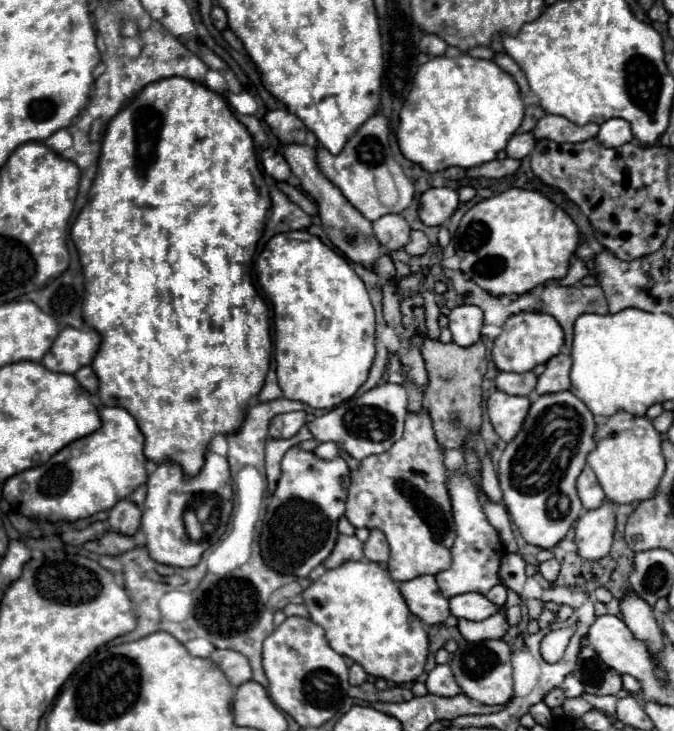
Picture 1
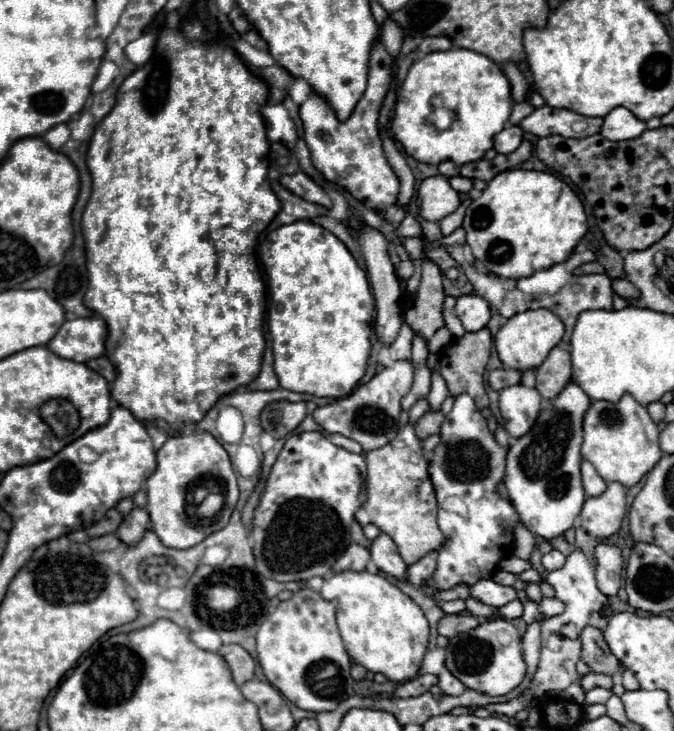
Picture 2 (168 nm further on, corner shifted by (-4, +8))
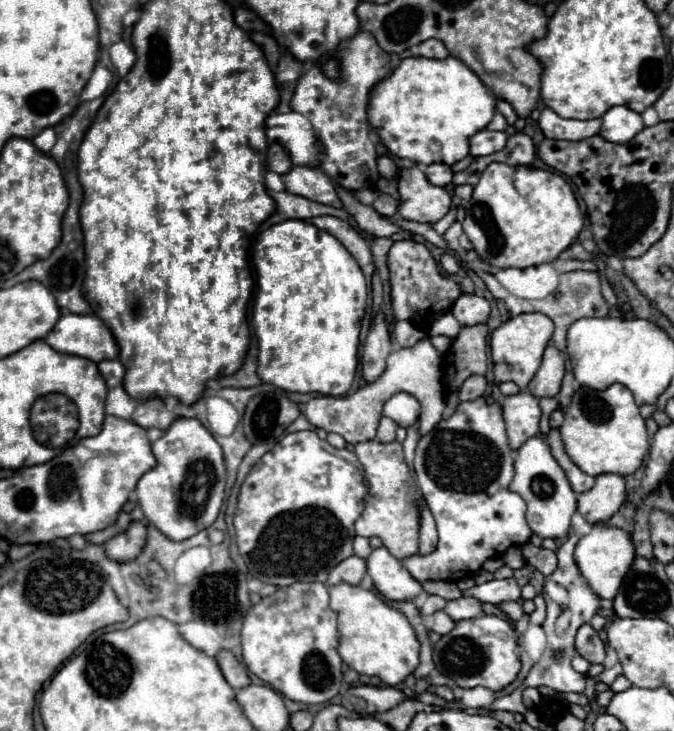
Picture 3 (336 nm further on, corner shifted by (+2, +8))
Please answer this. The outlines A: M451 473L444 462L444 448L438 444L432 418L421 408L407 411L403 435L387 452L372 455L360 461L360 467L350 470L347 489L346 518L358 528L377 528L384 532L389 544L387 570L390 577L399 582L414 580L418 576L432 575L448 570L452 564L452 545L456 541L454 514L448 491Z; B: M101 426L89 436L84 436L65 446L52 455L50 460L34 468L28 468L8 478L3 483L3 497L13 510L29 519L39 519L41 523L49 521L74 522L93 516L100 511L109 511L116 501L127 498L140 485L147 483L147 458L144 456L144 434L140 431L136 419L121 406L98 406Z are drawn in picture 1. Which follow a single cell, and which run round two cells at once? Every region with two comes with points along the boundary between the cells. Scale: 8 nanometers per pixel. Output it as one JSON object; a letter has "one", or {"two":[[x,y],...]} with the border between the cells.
{"A":"one","B":"one"}

